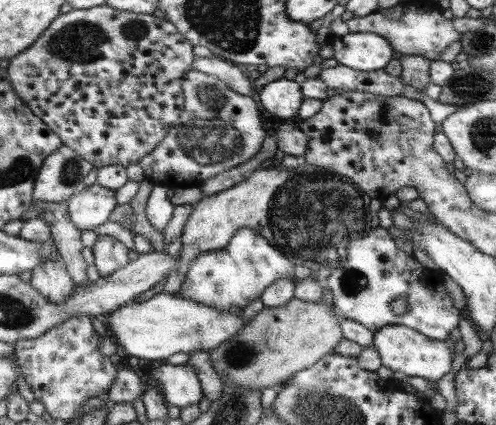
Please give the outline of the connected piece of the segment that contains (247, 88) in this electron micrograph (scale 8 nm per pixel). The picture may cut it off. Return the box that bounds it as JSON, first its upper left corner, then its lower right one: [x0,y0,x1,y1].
[192,54,255,96]

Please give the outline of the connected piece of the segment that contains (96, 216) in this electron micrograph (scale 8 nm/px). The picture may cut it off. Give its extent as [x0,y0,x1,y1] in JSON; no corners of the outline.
[66,181,117,231]

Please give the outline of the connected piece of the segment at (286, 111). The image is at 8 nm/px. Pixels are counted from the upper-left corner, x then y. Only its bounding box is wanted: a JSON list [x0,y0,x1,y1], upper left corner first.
[257,76,303,121]

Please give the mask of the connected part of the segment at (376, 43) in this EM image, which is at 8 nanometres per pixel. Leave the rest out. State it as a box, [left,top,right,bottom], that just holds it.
[328,32,394,71]

